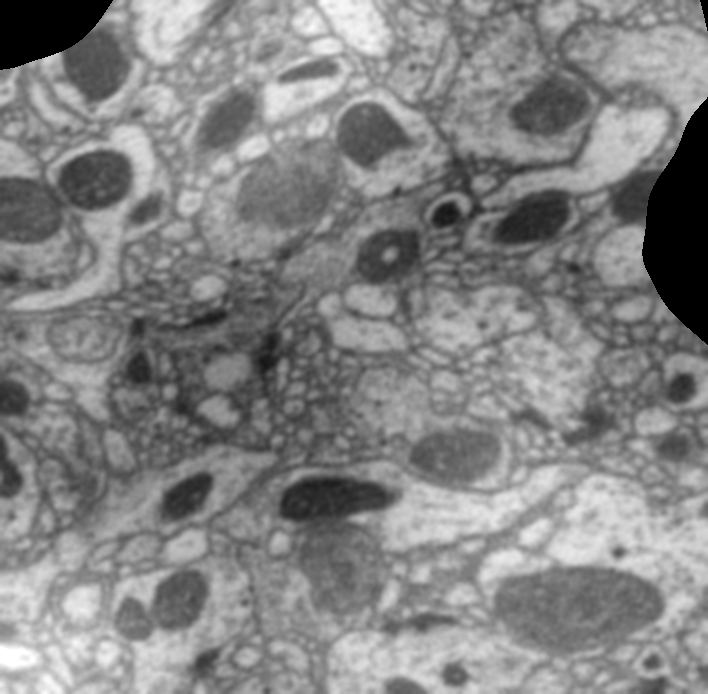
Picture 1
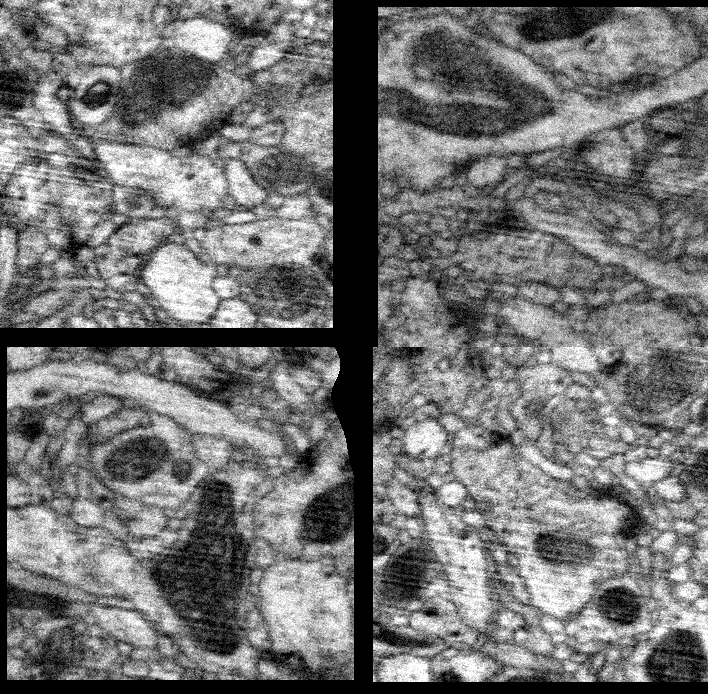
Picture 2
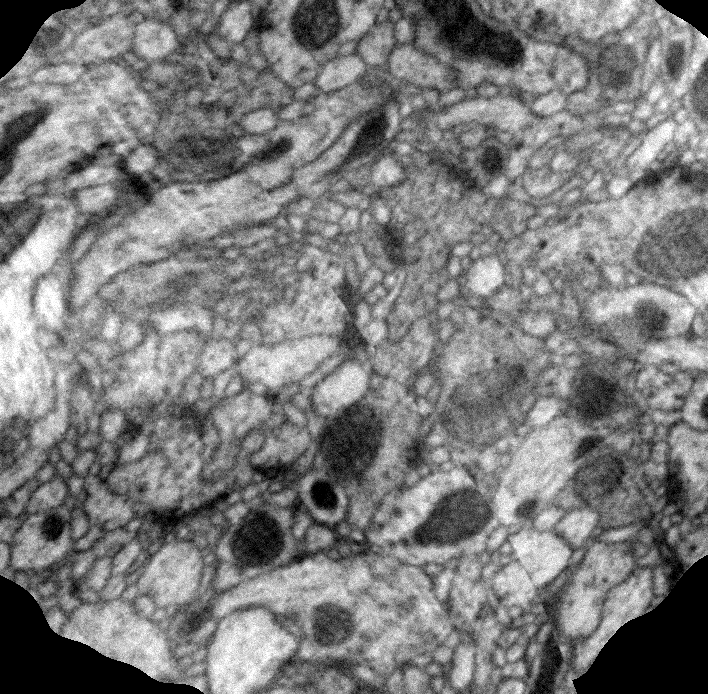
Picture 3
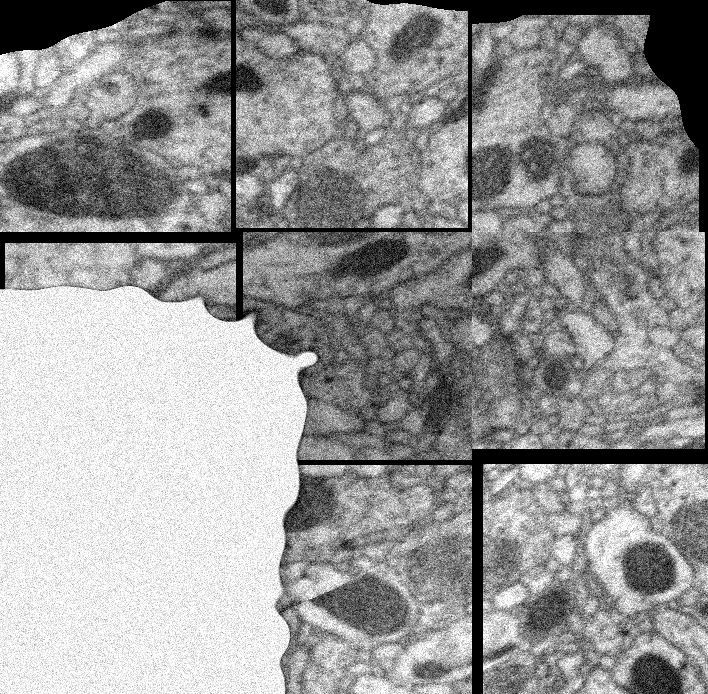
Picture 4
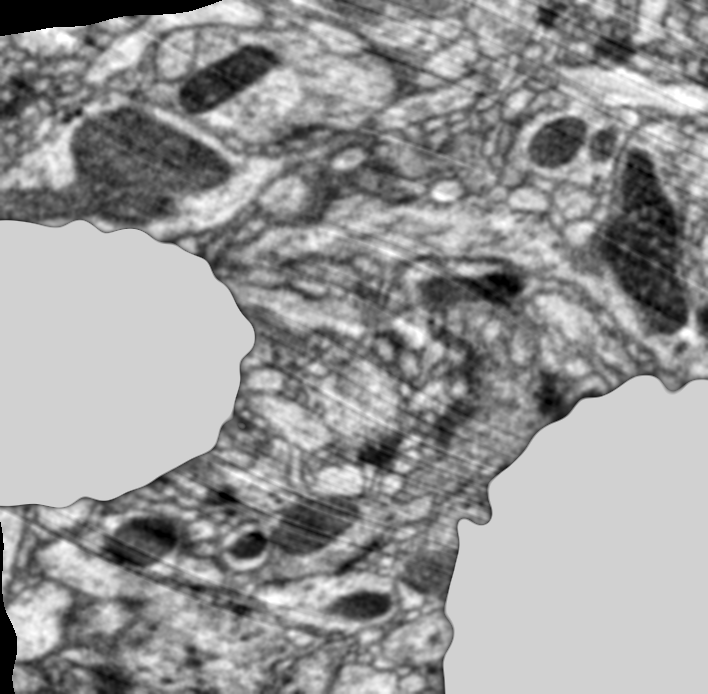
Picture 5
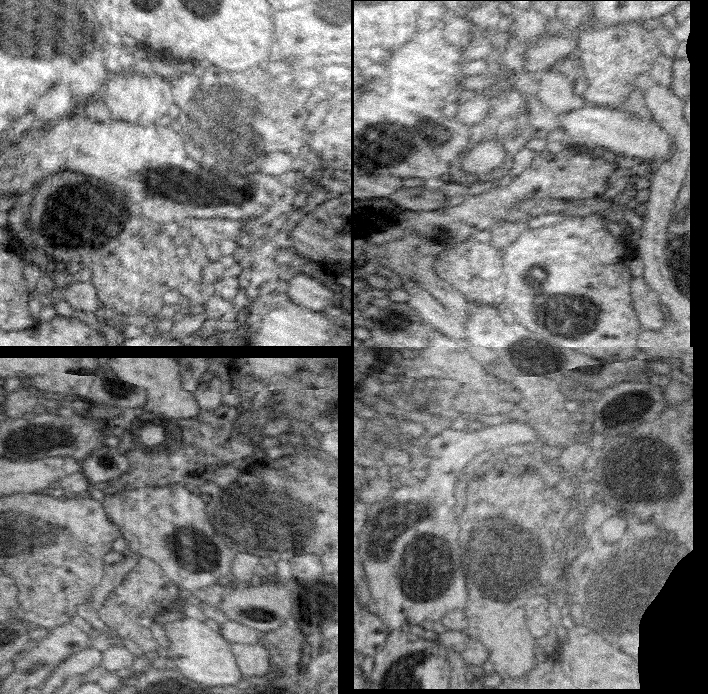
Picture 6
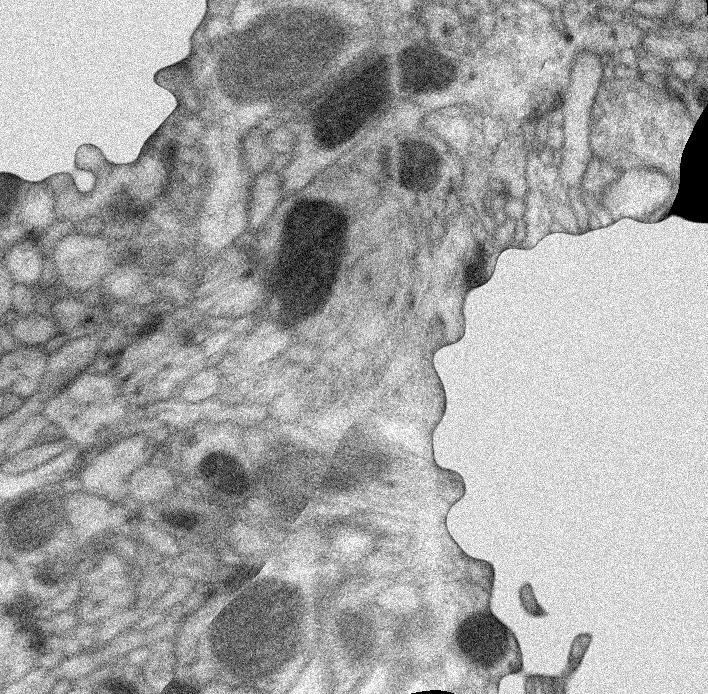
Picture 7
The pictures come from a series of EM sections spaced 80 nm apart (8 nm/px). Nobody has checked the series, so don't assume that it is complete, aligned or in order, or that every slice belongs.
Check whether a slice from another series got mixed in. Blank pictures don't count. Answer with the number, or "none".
7

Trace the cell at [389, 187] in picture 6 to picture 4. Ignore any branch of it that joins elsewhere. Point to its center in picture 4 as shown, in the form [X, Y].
[477, 229]

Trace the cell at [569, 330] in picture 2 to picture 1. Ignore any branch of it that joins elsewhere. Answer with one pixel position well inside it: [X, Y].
[367, 337]

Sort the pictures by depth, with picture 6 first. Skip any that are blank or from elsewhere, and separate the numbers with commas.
6, 1, 4, 3, 5, 2

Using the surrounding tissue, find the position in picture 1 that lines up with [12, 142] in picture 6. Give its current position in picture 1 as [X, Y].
[567, 504]

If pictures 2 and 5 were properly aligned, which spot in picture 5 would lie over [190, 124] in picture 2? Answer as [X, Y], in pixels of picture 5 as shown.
[347, 554]

